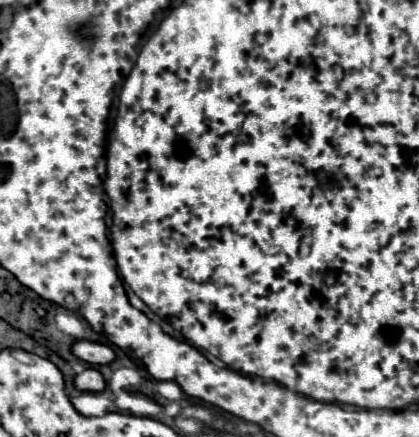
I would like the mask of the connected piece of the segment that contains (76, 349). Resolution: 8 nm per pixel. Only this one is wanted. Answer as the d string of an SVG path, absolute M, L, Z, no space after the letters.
M77 341L73 345L73 353L89 365L109 365L115 361L115 353L107 345L91 341Z

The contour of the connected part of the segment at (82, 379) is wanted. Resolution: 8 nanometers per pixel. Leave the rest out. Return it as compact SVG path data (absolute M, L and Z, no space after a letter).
M89 367L89 369L85 369L81 375L77 375L77 377L75 377L75 387L77 387L79 391L93 391L93 393L101 393L101 391L107 387L107 383L105 383L103 375L101 375L97 369Z

